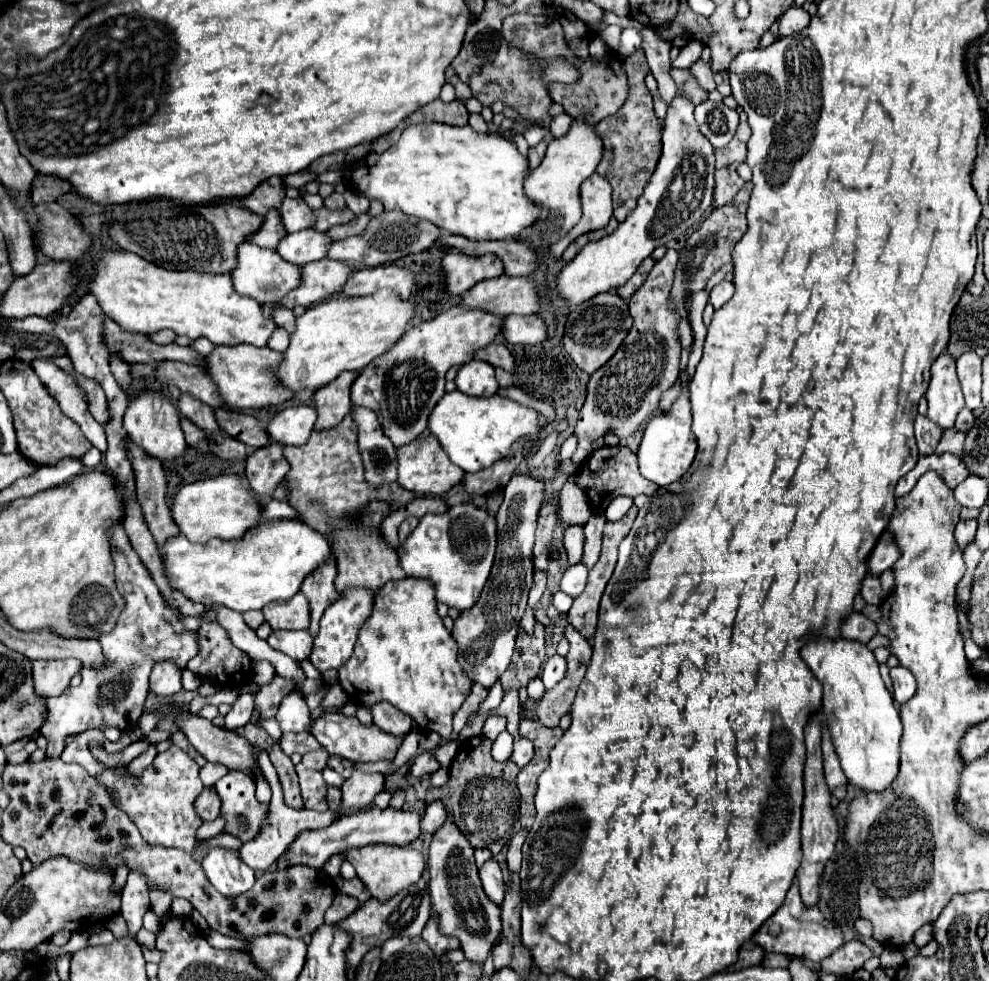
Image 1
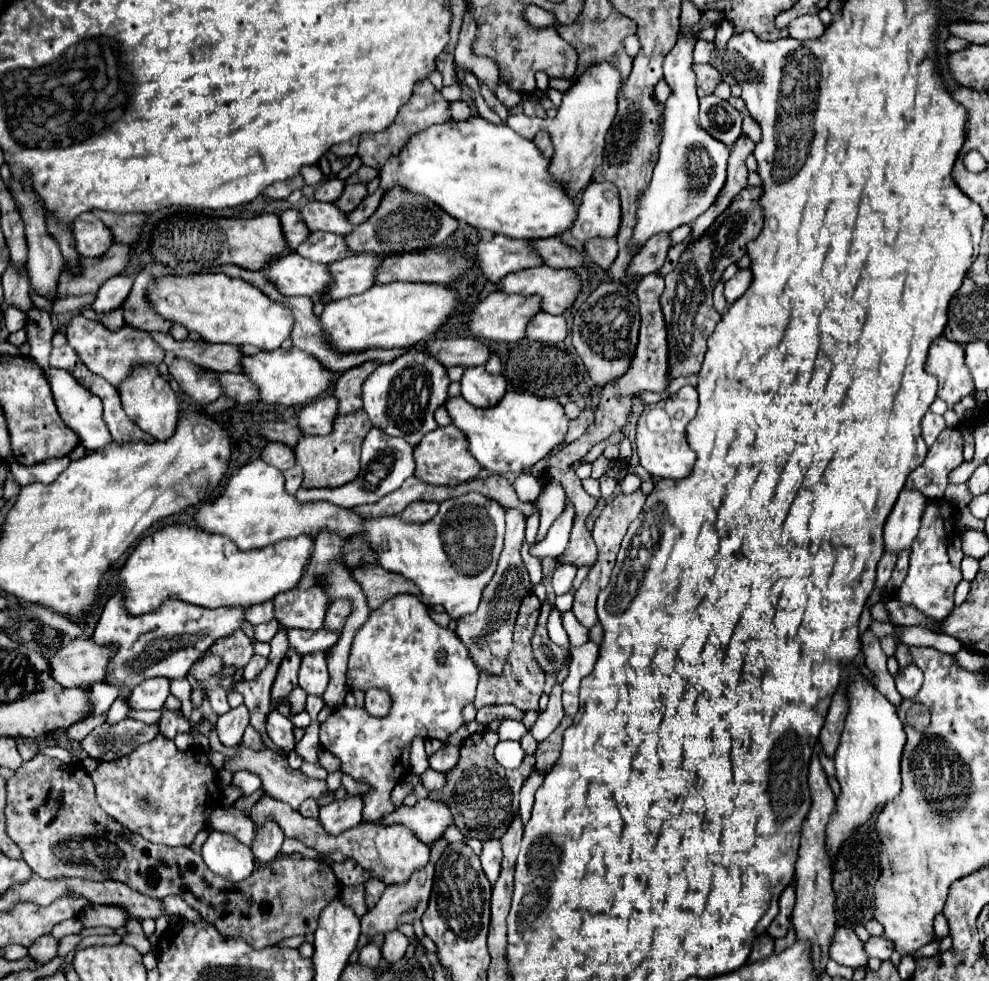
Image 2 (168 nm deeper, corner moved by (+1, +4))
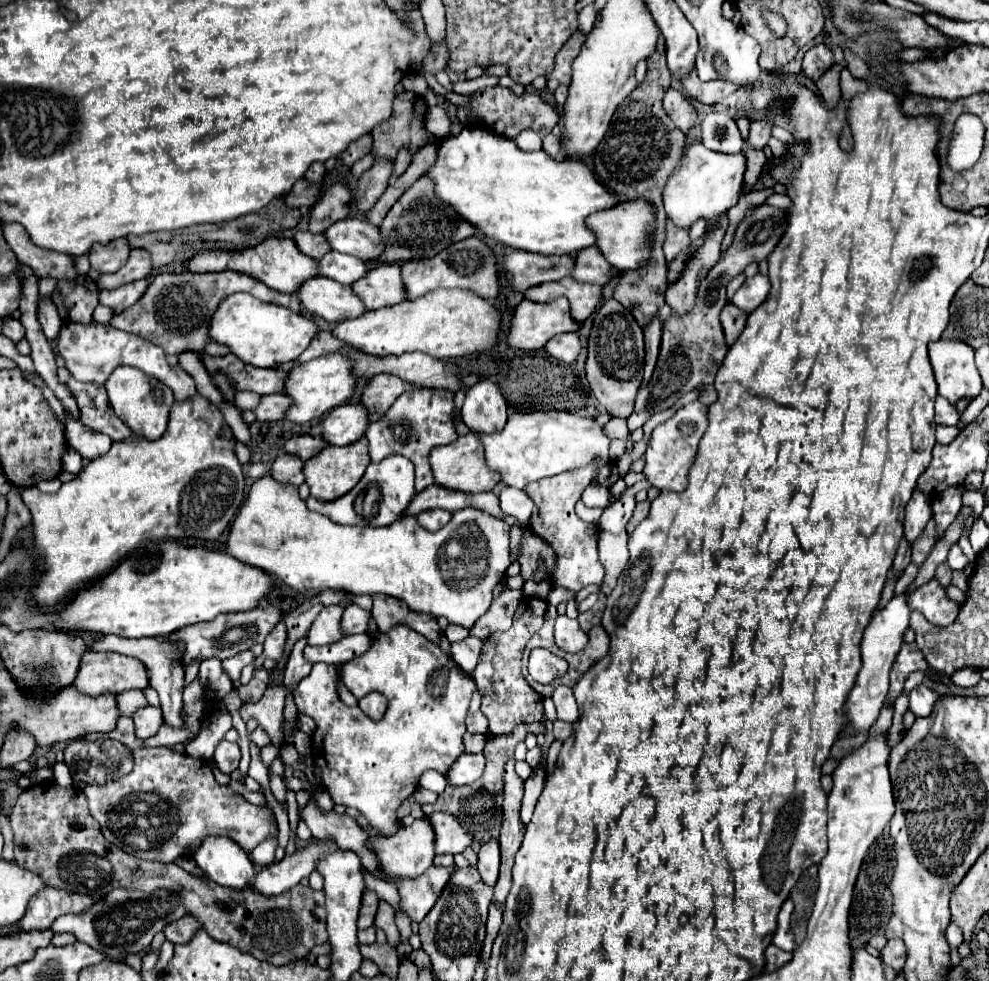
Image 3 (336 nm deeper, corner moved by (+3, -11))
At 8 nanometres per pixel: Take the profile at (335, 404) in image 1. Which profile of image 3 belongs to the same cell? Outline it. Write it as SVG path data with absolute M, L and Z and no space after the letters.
M390 373L376 375L362 393L362 405L370 411L370 421L382 419L382 415L392 407L398 395L412 391L414 385L404 383L400 377Z

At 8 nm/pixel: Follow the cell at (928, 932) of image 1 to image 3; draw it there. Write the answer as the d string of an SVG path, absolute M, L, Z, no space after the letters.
M950 923L948 929L946 929L946 939L948 939L950 947L958 947L958 945L964 941L964 939L962 939L962 929L960 929L958 925Z

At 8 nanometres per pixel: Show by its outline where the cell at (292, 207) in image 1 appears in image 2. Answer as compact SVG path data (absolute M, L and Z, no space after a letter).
M312 200L308 206L300 210L300 214L308 230L324 230L334 234L348 234L352 230L350 222L346 220L346 214L338 210L334 204Z

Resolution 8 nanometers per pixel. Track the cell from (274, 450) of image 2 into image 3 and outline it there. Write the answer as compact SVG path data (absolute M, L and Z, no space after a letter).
M280 455L274 465L272 465L272 477L280 483L290 483L290 485L302 485L304 483L304 473L302 473L304 463L296 459L296 455Z

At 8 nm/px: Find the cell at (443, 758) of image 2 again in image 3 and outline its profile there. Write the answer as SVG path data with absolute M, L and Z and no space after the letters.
M482 753L478 755L460 755L460 759L450 767L448 783L450 785L470 785L476 779L482 777L482 771L486 767L486 759Z

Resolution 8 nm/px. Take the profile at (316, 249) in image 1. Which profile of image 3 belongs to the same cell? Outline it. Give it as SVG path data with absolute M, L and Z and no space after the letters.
M338 251L326 253L318 263L320 263L320 275L330 277L330 279L344 283L344 285L356 283L370 269L366 261L352 257L352 255L338 253Z

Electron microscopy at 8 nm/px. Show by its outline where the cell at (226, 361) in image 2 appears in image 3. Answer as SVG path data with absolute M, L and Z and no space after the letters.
M226 355L226 357L204 357L204 365L206 369L214 375L218 373L226 373L228 377L232 377L236 389L244 391L256 391L260 395L270 395L270 393L282 393L282 383L286 381L286 373L276 371L276 369L260 369L260 367L252 367L250 363L242 363L238 357L234 355Z

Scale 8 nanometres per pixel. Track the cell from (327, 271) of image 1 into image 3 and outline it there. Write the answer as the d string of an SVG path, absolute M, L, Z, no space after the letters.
M382 263L370 269L364 279L352 285L352 289L366 303L366 309L382 309L408 299L400 277L400 265L396 263Z

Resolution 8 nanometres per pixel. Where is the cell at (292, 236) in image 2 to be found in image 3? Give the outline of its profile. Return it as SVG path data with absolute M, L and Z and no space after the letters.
M296 231L294 241L304 255L308 255L316 261L322 259L322 255L326 255L326 251L330 251L330 245L328 245L328 239L324 233L312 235L310 231Z

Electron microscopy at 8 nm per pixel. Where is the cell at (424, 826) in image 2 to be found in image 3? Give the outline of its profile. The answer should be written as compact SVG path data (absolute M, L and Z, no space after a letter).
M434 813L430 815L436 833L436 853L462 853L466 847L472 845L474 835L466 831L458 819L450 813Z

